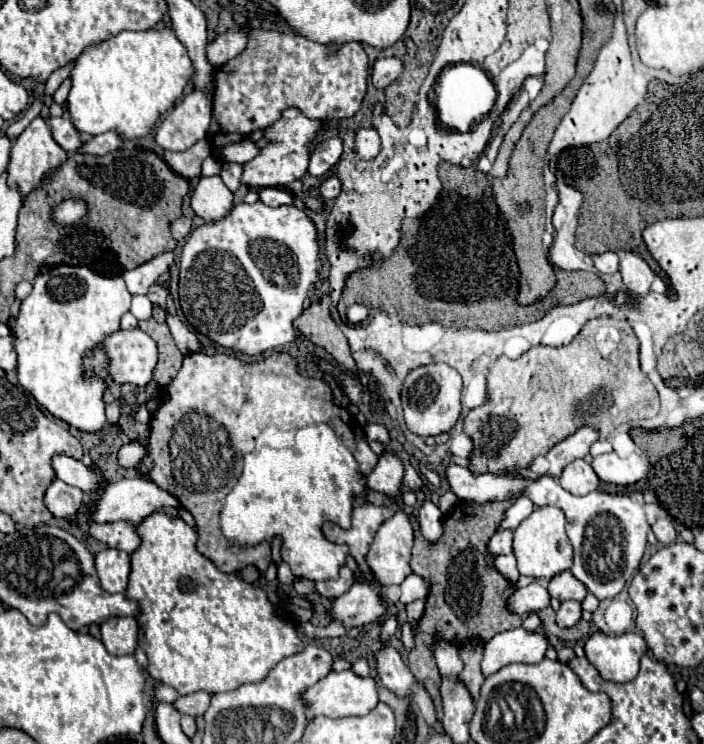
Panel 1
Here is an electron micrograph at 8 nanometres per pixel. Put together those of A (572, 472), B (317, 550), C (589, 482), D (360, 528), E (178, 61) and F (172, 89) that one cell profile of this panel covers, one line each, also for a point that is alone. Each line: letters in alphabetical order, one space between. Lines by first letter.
A C
B
D
E F

